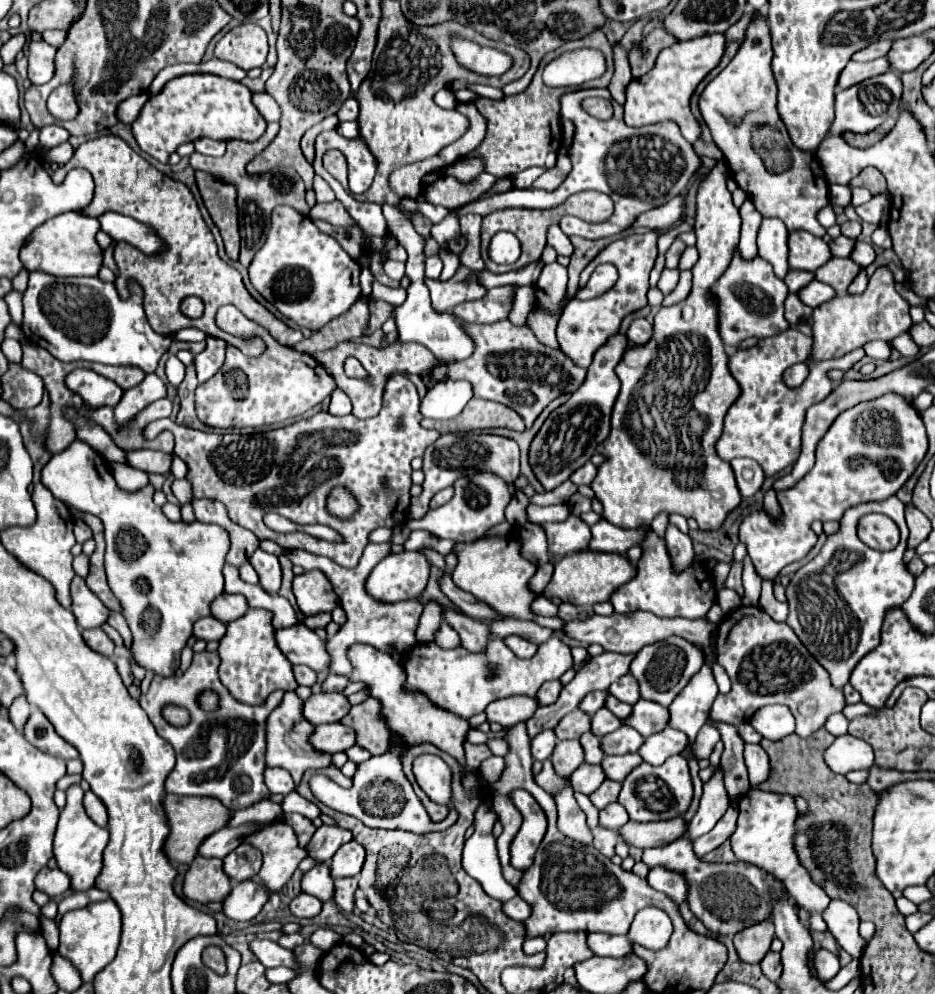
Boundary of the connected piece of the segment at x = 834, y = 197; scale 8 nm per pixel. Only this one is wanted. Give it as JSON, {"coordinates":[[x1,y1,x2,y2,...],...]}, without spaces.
{"coordinates":[[830,185,829,199,832,205,845,208,851,203,851,190,847,185]]}

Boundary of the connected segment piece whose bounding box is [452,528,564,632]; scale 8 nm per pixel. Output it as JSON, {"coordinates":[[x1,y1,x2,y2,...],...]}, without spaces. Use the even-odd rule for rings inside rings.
{"coordinates":[[510,530,504,536,484,536,474,542,458,542,452,548,452,554,456,554,458,564,452,574,452,582,462,588,464,592,474,594,478,600,492,606,496,612,502,612,502,616,508,618,522,618,532,620,540,626,546,626,550,630,560,630,562,620,560,618,546,618,532,612,532,602,538,598,536,592,530,590,530,578,536,574,536,564,526,560,520,554,520,534,518,530],[478,586,478,588,476,588],[482,586,482,588,480,588]]}

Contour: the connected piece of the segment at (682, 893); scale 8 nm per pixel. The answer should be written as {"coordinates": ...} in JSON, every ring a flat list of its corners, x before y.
{"coordinates":[[654,866,648,874,648,884,660,892,666,892,670,898,674,898,676,904,682,904,682,900,686,900,686,878,680,872,672,872,664,866]]}

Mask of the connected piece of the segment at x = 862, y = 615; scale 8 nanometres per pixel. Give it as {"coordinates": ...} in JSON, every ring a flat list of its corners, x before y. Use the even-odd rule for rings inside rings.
{"coordinates":[[890,496,882,502,866,502,848,508,840,520,840,530,826,538,820,554,804,564,792,576,786,588,786,598,790,606,786,624,796,632,802,644,806,644,812,656,830,672,830,680,836,688,844,688,850,672,862,660,862,656,866,656,880,644,882,616,886,614,886,608,900,606,914,588,914,576,908,572,902,560,906,552,906,540,908,528,904,522,904,504,896,496],[868,512,882,512,898,524,902,540,894,550,876,552,858,538,858,520],[842,550,856,556,856,560,850,566,844,566,838,572,830,574,830,570,826,568,830,566,836,552],[836,596,840,596,842,600,834,600]]}

